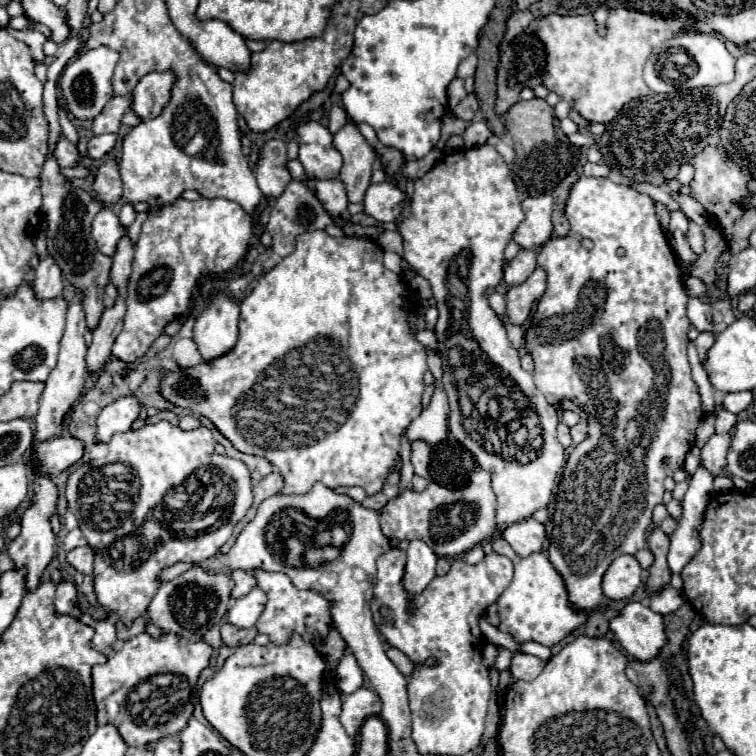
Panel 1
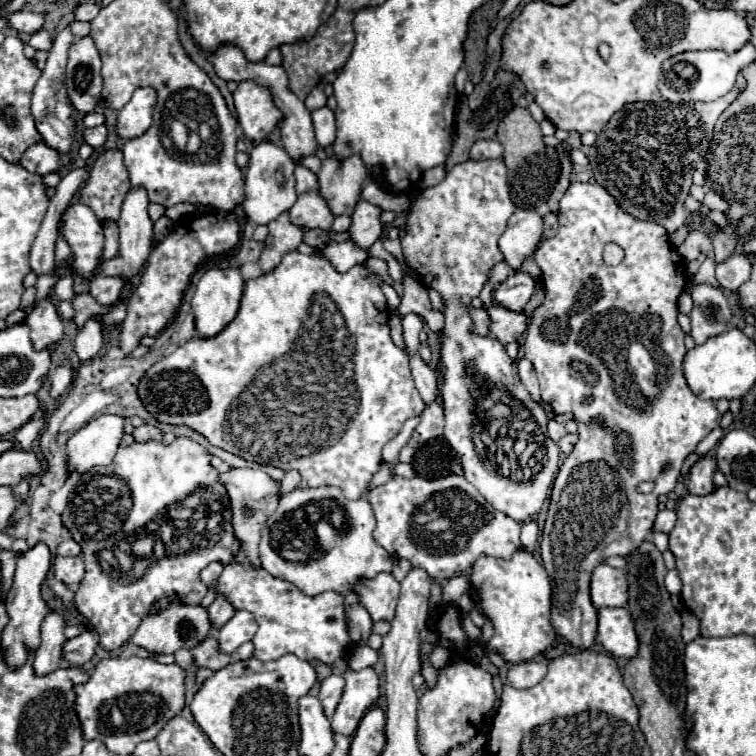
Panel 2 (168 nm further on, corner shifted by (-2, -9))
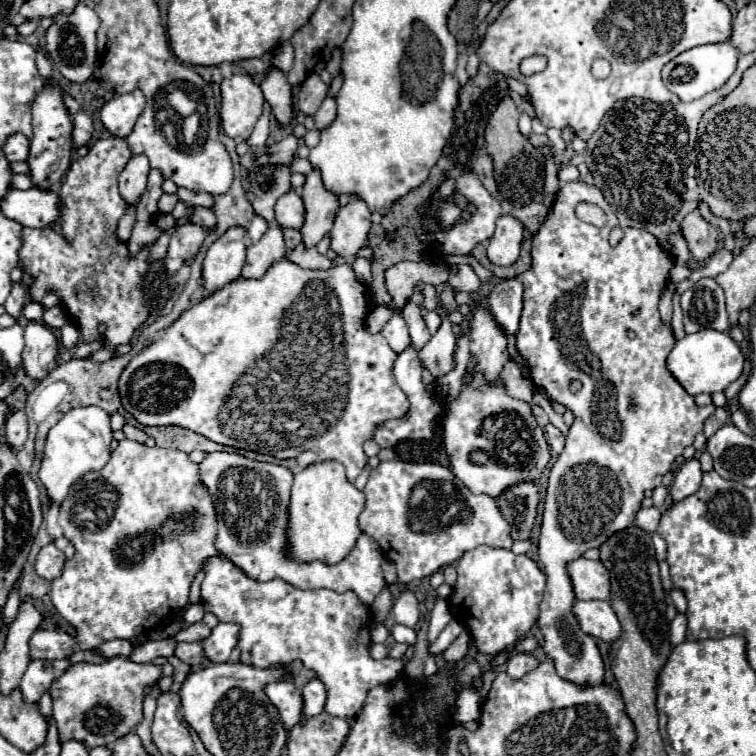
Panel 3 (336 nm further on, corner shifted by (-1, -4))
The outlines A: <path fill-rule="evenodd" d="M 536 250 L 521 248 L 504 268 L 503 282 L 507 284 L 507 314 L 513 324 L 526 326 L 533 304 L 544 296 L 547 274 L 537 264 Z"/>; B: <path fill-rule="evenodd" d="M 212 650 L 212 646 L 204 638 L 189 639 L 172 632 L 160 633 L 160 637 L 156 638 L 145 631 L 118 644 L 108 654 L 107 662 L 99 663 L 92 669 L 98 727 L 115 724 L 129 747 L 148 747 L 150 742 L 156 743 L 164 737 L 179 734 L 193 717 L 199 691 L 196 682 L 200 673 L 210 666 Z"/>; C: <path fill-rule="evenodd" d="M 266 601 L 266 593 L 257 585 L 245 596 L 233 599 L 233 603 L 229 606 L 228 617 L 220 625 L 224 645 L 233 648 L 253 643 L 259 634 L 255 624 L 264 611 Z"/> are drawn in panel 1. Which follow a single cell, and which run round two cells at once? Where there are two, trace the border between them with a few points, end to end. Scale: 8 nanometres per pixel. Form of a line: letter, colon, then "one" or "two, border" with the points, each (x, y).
A: two, border (537, 266), (524, 281), (509, 287)
B: one
C: two, border (225, 620), (240, 627), (254, 625)

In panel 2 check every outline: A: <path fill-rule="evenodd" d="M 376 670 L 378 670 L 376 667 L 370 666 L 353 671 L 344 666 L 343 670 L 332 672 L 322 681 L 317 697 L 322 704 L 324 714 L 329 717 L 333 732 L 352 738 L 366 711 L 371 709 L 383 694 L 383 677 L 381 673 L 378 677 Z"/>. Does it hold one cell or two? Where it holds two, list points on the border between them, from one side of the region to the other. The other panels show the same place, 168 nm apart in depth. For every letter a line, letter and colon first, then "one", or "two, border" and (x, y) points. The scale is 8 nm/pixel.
A: two, border (340, 671), (344, 683), (341, 696), (330, 718)

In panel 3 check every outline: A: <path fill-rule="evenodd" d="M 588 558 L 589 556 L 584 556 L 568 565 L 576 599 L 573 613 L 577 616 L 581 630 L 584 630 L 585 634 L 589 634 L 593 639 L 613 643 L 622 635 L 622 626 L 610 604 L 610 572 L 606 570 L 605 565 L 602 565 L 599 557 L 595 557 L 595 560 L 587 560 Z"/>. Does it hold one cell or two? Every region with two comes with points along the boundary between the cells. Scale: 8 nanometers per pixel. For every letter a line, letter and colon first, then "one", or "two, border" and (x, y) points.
A: two, border (576, 601), (602, 599), (609, 602)

